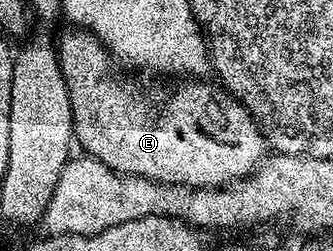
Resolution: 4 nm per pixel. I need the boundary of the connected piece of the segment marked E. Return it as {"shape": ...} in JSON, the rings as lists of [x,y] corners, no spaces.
{"shape":[[[67,29],[60,39],[57,39],[57,54],[59,56],[59,68],[65,77],[65,85],[69,89],[69,101],[71,102],[71,130],[76,144],[84,147],[90,158],[101,161],[110,171],[117,171],[120,175],[135,175],[139,179],[152,179],[154,183],[176,183],[182,187],[226,187],[227,184],[243,179],[250,175],[260,163],[264,162],[269,151],[269,144],[263,138],[263,130],[255,122],[255,118],[239,104],[237,99],[228,97],[222,90],[214,91],[207,81],[183,81],[179,88],[172,93],[171,99],[167,99],[158,107],[155,103],[147,103],[147,99],[135,87],[126,87],[121,80],[115,76],[111,68],[112,56],[106,47],[95,38],[94,35],[82,29]]]}

